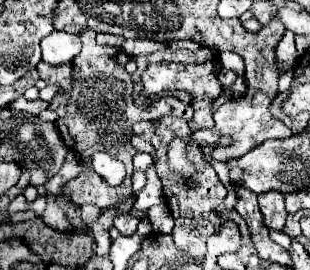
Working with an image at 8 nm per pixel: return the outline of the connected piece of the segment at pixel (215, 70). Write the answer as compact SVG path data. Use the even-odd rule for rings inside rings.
M212 58L210 62L200 62L200 64L174 64L174 62L160 62L160 64L150 64L144 72L142 72L142 92L140 98L154 98L160 96L164 92L174 92L174 90L184 90L192 96L192 110L194 110L194 118L188 122L190 130L200 130L200 128L210 128L214 124L212 118L212 108L210 104L220 96L222 92L222 84L218 80L220 76L220 60Z

